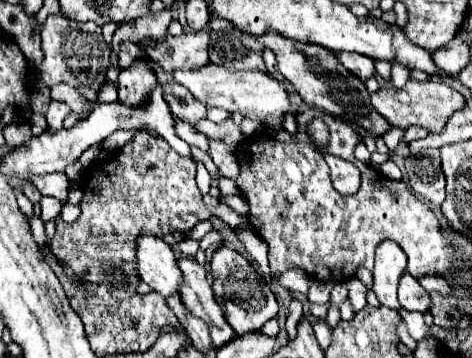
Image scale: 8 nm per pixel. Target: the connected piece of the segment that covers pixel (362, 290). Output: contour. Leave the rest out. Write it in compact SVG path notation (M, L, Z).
M349 278L346 281L347 288L349 288L349 300L351 300L351 304L355 306L355 310L361 310L365 304L367 304L367 300L365 300L365 296L367 296L367 286L359 280L359 278Z

